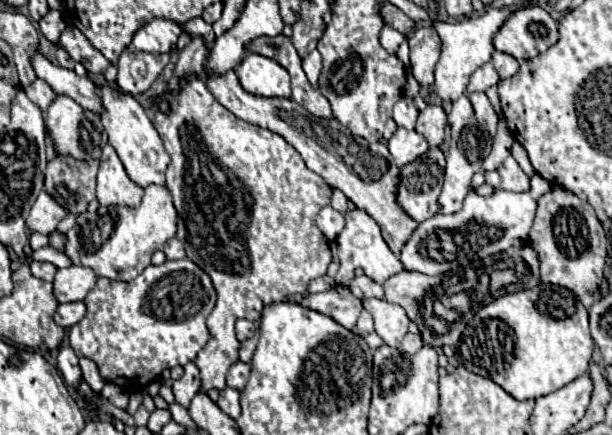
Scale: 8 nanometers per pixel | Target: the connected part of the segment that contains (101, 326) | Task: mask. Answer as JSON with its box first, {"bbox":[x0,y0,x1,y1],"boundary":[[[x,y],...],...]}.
{"bbox":[69,259,217,393],"boundary":[[[191,259],[165,261],[159,267],[149,265],[139,277],[129,283],[99,277],[97,285],[85,297],[87,315],[69,329],[69,345],[73,347],[77,357],[89,357],[97,363],[99,373],[107,383],[115,383],[119,387],[125,385],[125,391],[129,393],[145,389],[159,377],[163,369],[171,369],[175,365],[183,367],[187,361],[195,361],[199,349],[205,347],[205,343],[209,341],[206,318],[217,299],[213,288],[211,277]]]}

